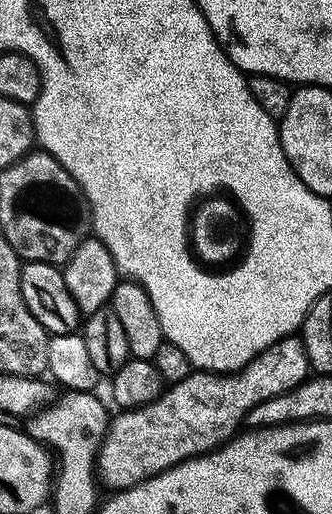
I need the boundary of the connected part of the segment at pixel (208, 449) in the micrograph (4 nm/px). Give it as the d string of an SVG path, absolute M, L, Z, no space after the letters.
M301 337L285 338L268 348L252 364L248 364L237 374L212 374L209 372L190 372L183 382L175 384L171 390L163 389L158 399L152 404L141 406L138 410L123 410L110 423L110 431L98 451L97 473L103 487L108 486L112 492L130 490L133 486L147 482L150 478L171 470L182 462L192 458L202 458L221 450L228 442L234 441L246 426L246 417L254 408L276 397L284 396L312 378L310 357Z

